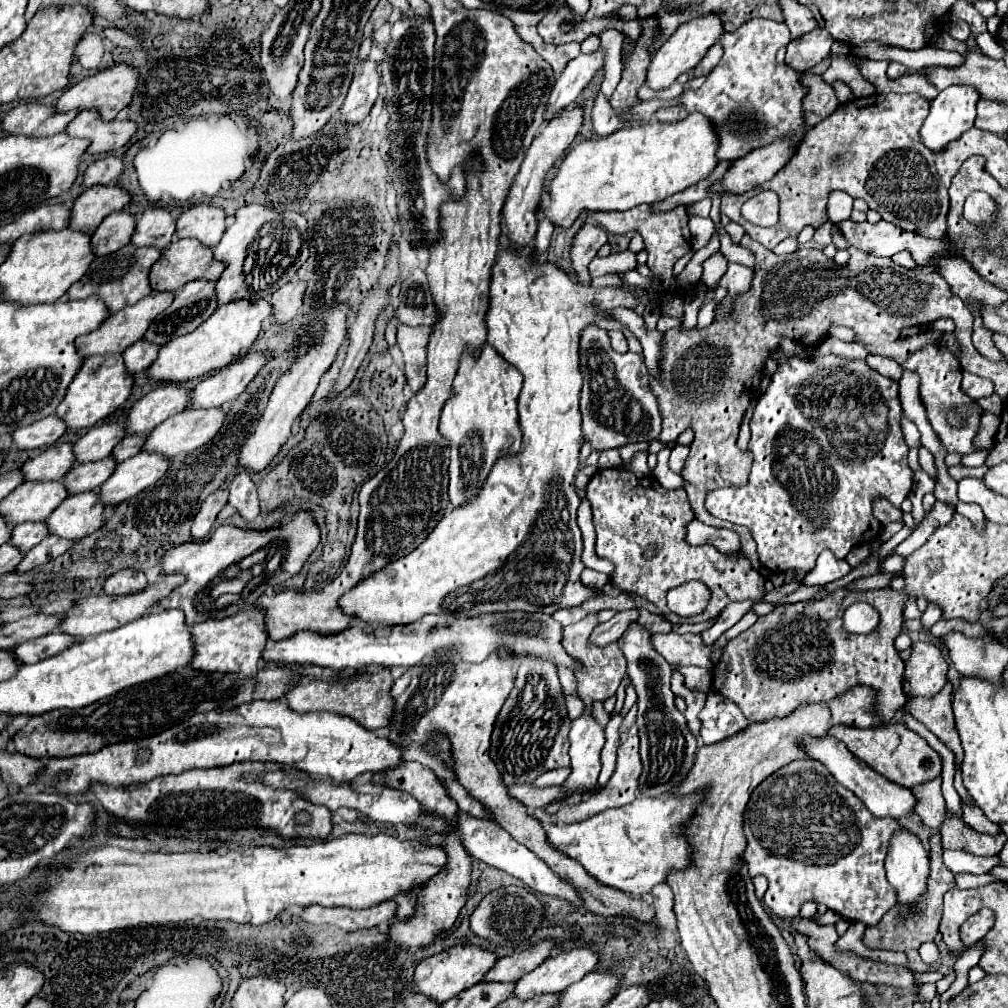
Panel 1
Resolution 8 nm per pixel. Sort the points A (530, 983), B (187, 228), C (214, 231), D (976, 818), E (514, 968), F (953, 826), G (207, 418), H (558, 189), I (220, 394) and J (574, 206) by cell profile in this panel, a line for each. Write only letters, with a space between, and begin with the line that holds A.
A
B C
D
E
F
G
H J
I

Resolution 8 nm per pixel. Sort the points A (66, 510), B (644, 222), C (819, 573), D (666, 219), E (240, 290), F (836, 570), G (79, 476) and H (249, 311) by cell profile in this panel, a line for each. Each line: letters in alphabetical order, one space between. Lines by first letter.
A
B D
C F
E
G
H

